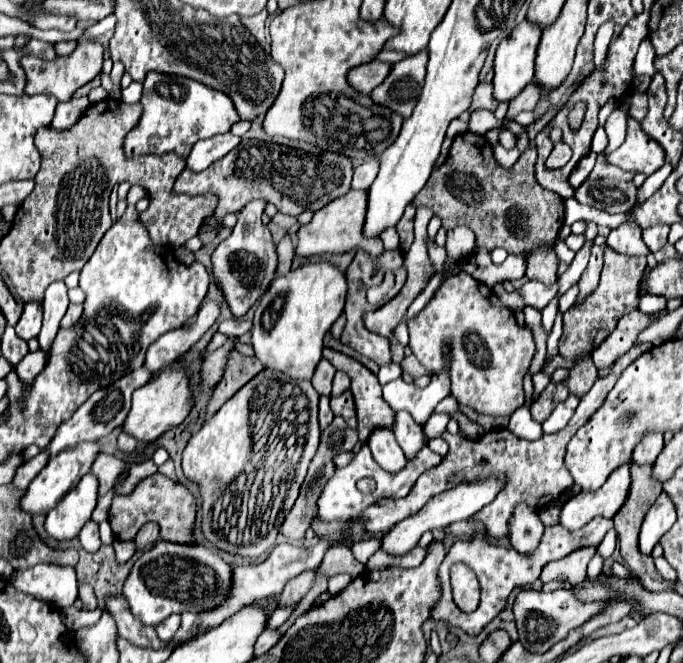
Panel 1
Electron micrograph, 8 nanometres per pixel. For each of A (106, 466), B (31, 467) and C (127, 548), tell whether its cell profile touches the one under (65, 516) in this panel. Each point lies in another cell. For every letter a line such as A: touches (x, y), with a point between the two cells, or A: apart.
A: touches (97, 480)
B: apart
C: apart

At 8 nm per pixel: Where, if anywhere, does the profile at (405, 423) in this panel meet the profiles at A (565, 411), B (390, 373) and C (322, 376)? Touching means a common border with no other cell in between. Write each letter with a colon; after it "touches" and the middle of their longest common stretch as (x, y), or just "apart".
A: apart
B: apart
C: apart

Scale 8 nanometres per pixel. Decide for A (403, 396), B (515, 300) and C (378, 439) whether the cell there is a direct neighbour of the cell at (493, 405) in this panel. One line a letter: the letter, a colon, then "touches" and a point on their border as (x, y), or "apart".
A: touches (449, 378)
B: touches (502, 302)
C: apart

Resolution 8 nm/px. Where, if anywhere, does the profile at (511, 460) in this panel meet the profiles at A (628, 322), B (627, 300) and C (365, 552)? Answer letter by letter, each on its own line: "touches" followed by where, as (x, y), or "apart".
A: touches (622, 356)
B: touches (589, 389)
C: touches (373, 535)

